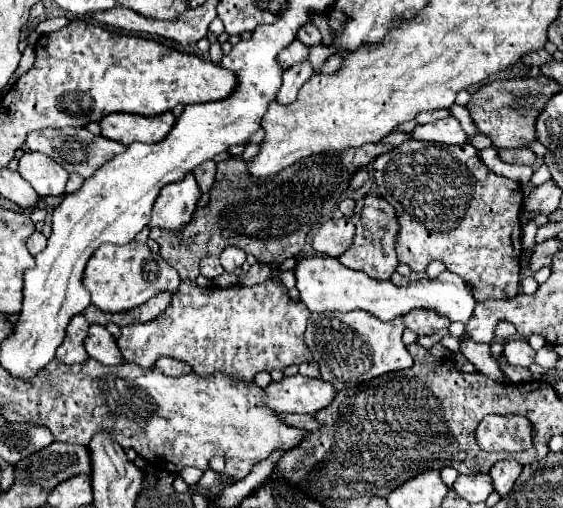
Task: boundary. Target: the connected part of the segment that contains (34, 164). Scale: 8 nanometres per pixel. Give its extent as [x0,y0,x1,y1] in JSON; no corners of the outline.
[18,151,66,197]

